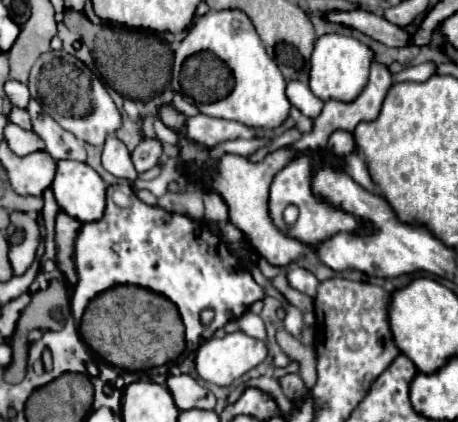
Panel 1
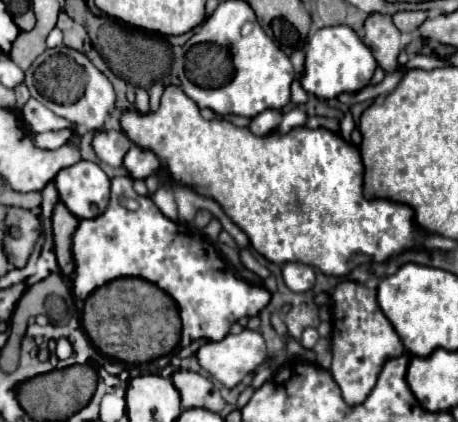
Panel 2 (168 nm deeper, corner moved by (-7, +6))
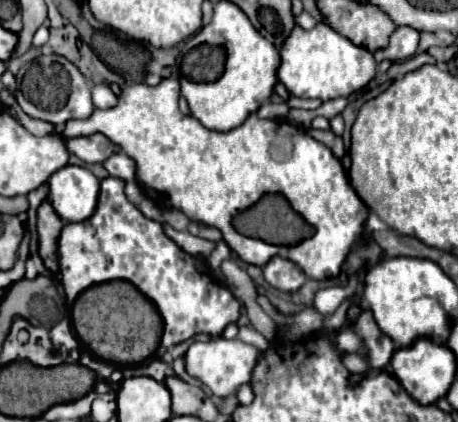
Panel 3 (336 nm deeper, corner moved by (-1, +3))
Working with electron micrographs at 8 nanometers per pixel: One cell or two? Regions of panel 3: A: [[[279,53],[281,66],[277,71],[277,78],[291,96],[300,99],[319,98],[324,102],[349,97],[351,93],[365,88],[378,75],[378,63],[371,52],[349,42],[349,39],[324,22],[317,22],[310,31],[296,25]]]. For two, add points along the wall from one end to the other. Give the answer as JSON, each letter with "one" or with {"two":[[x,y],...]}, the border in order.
{"A":"one"}

